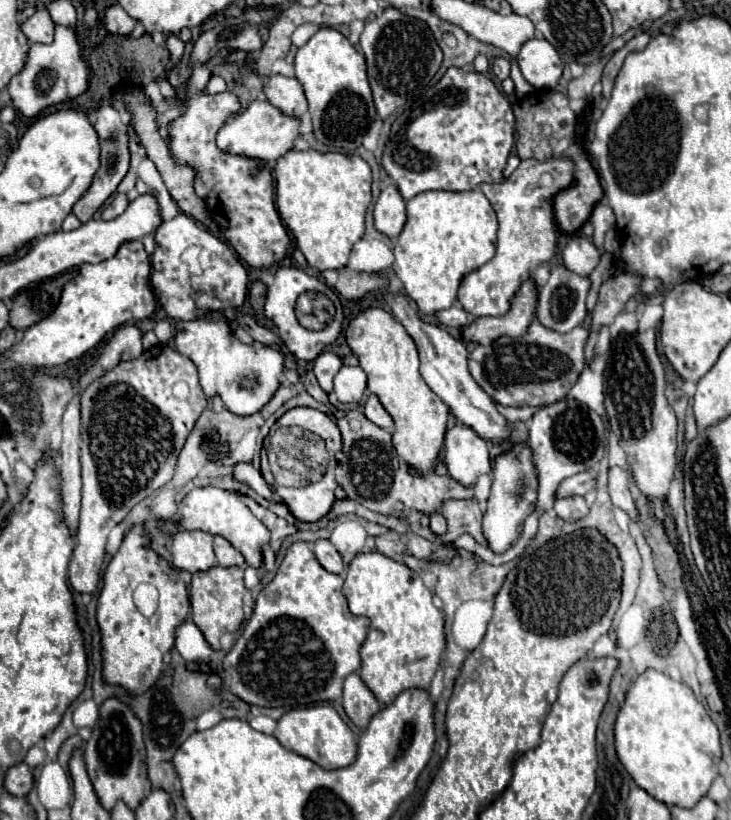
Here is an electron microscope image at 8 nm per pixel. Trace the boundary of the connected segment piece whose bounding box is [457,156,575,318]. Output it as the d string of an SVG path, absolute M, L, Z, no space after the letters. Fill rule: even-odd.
M561 156L561 158L549 158L545 162L539 160L521 160L521 164L517 166L517 170L511 174L509 180L501 182L501 184L481 184L481 192L487 196L487 200L491 202L497 218L499 218L499 230L497 230L497 254L479 270L467 274L459 286L459 302L463 304L463 308L473 314L475 318L481 316L501 316L511 308L511 300L517 294L521 282L525 282L533 268L535 268L535 250L537 244L543 240L543 246L547 244L547 260L553 258L555 254L555 240L557 240L557 232L555 232L555 214L553 214L553 196L559 190L565 190L571 186L573 182L573 170L575 164L571 158Z

